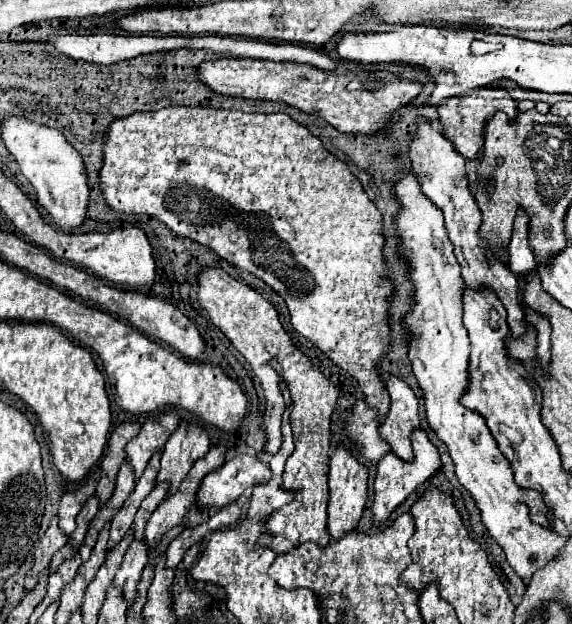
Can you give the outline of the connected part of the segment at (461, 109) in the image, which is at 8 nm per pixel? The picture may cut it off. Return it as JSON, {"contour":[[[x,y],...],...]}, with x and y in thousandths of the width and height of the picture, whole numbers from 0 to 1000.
{"contour":[[[839,141],[839,151],[832,157],[822,154],[804,154],[804,157],[783,157],[766,170],[769,183],[769,199],[776,202],[776,218],[794,231],[797,244],[818,256],[839,253],[839,240],[846,231],[846,205],[850,196],[867,183],[867,179],[885,179],[888,192],[899,196],[906,186],[906,167],[892,157],[885,144],[874,141]]]}

